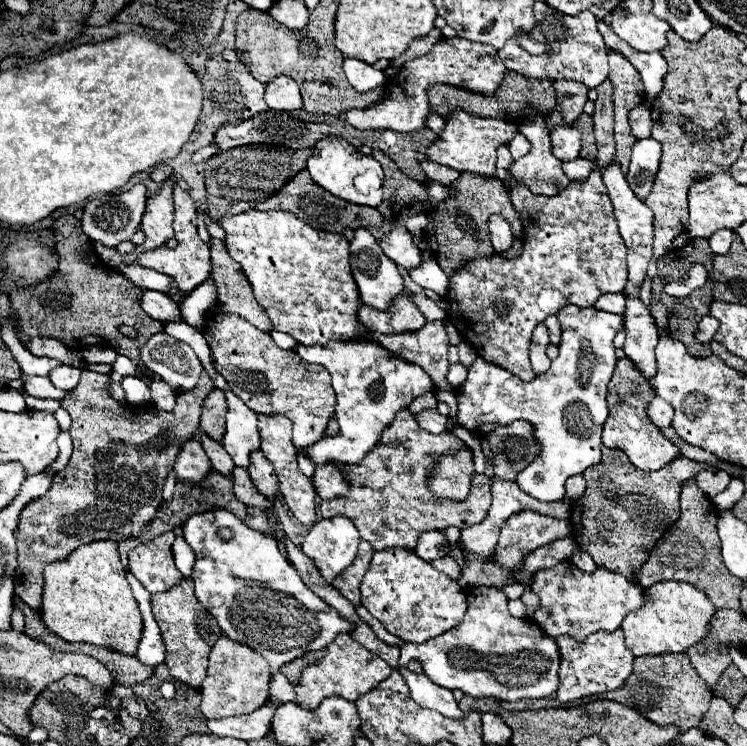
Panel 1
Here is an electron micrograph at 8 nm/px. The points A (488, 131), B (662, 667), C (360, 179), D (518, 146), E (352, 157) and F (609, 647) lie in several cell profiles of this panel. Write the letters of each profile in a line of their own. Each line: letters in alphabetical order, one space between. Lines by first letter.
A
B
C E
D
F

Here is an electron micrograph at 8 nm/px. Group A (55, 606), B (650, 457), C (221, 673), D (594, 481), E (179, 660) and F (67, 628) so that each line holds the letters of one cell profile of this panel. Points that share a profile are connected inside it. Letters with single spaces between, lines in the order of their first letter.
A F
B
C
D
E

